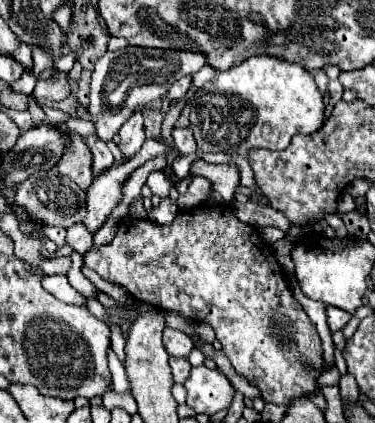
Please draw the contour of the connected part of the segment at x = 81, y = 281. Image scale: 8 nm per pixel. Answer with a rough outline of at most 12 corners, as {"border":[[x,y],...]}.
{"border":[[74,251],[67,273],[84,297],[97,298],[98,288],[81,272],[82,256]]}

